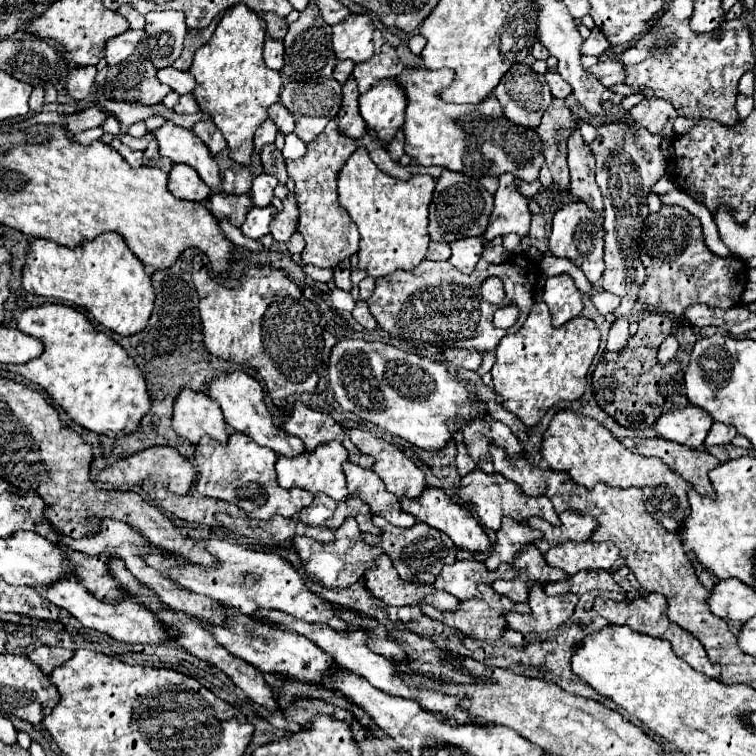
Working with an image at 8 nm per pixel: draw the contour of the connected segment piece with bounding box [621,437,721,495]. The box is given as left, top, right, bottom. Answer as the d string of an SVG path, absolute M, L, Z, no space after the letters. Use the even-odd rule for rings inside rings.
M623 437L621 443L633 453L645 457L659 457L673 473L681 475L691 487L701 495L711 495L711 481L707 471L719 465L721 461L707 451L691 449L687 445L671 443L661 437Z

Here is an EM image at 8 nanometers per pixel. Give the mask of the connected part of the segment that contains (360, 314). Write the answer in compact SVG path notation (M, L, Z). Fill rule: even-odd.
M357 301L357 303L355 303L353 317L355 317L355 321L361 323L365 329L375 329L375 327L377 327L377 321L375 321L375 317L369 313L369 307L367 307L365 301Z

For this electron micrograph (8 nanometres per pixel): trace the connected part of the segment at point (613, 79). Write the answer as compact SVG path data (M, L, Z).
M601 61L595 67L591 67L589 71L595 73L595 77L599 77L599 81L605 87L613 87L613 85L625 81L625 67L619 61Z

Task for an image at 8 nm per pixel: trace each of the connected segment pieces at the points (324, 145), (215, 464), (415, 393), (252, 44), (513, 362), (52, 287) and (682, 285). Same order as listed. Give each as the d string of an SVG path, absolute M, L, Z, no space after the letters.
M333 119L325 129L323 133L313 139L311 143L307 143L307 153L305 157L301 159L287 159L285 165L287 165L287 173L289 177L295 181L295 199L297 199L297 205L299 205L299 227L297 231L303 235L305 239L305 249L301 253L303 257L303 263L305 265L315 265L315 267L331 267L335 269L343 259L351 257L353 253L357 253L357 245L359 245L359 231L355 229L347 209L341 207L339 203L339 197L337 197L337 175L343 167L343 163L351 157L351 153L359 147L367 147L369 153L373 155L373 161L381 167L381 171L393 175L393 177L399 177L399 179L407 179L415 173L427 173L431 177L439 177L443 167L421 167L421 165L407 165L407 167L401 167L399 163L395 163L387 149L379 147L369 135L363 135L359 139L351 139L347 135L343 135L339 129L337 129L337 121Z
M231 433L227 443L221 443L213 437L201 437L199 443L193 445L193 465L197 469L195 489L203 497L223 499L241 507L253 519L271 519L273 515L295 517L299 509L311 505L313 495L305 489L281 489L275 481L275 461L277 453L267 447L257 445L251 437L243 433Z
M343 339L335 343L329 355L329 381L331 389L335 393L337 403L345 409L361 417L363 421L375 423L383 429L387 429L393 435L403 437L405 441L423 447L423 449L441 449L451 433L449 423L451 421L467 421L477 417L471 407L473 401L469 399L469 393L463 383L453 379L443 363L401 351L393 345L385 345L379 341L363 341L363 339Z
M239 3L229 9L219 21L209 43L199 47L193 57L189 73L195 77L197 87L193 91L197 105L203 113L213 117L213 123L223 133L229 145L229 157L235 163L249 165L253 151L253 133L267 119L267 109L279 99L281 73L271 71L261 57L265 43L267 23L261 15L255 15L247 5Z
M535 303L523 327L515 335L503 337L503 341L497 345L497 351L495 351L495 363L491 369L491 377L495 383L495 393L503 399L501 407L515 413L527 427L531 427L557 401L579 399L585 391L585 377L587 377L593 357L597 355L597 349L599 349L599 329L591 319L581 315L581 317L567 321L561 327L553 327L547 303Z
M103 233L75 249L47 239L31 239L21 283L27 293L85 307L97 323L119 335L139 333L139 329L147 325L155 301L145 265L127 249L127 243L117 233Z
M663 205L661 211L651 213L645 221L643 233L639 237L639 255L647 269L643 293L639 293L639 301L663 309L663 313L671 315L673 319L681 319L687 307L695 303L703 303L709 307L729 309L733 305L739 305L741 293L747 285L747 265L741 257L717 257L705 243L703 231L697 217L691 217L687 209L679 205Z

